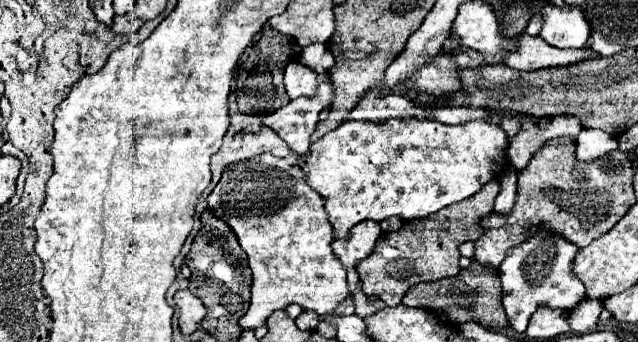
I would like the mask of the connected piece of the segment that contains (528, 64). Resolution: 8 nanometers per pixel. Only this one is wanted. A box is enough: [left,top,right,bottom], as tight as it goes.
[503,34,597,70]

